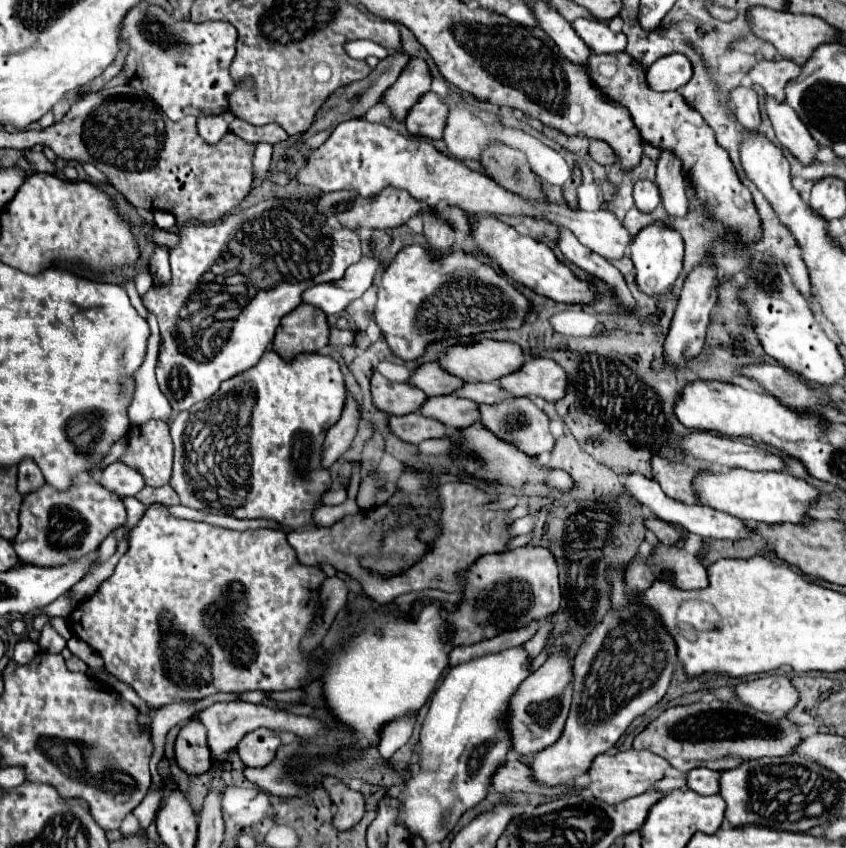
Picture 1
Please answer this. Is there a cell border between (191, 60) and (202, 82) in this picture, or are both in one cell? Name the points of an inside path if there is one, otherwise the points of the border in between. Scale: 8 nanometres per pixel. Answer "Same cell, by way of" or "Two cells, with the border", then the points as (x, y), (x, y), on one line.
Same cell, by way of (201, 71)

